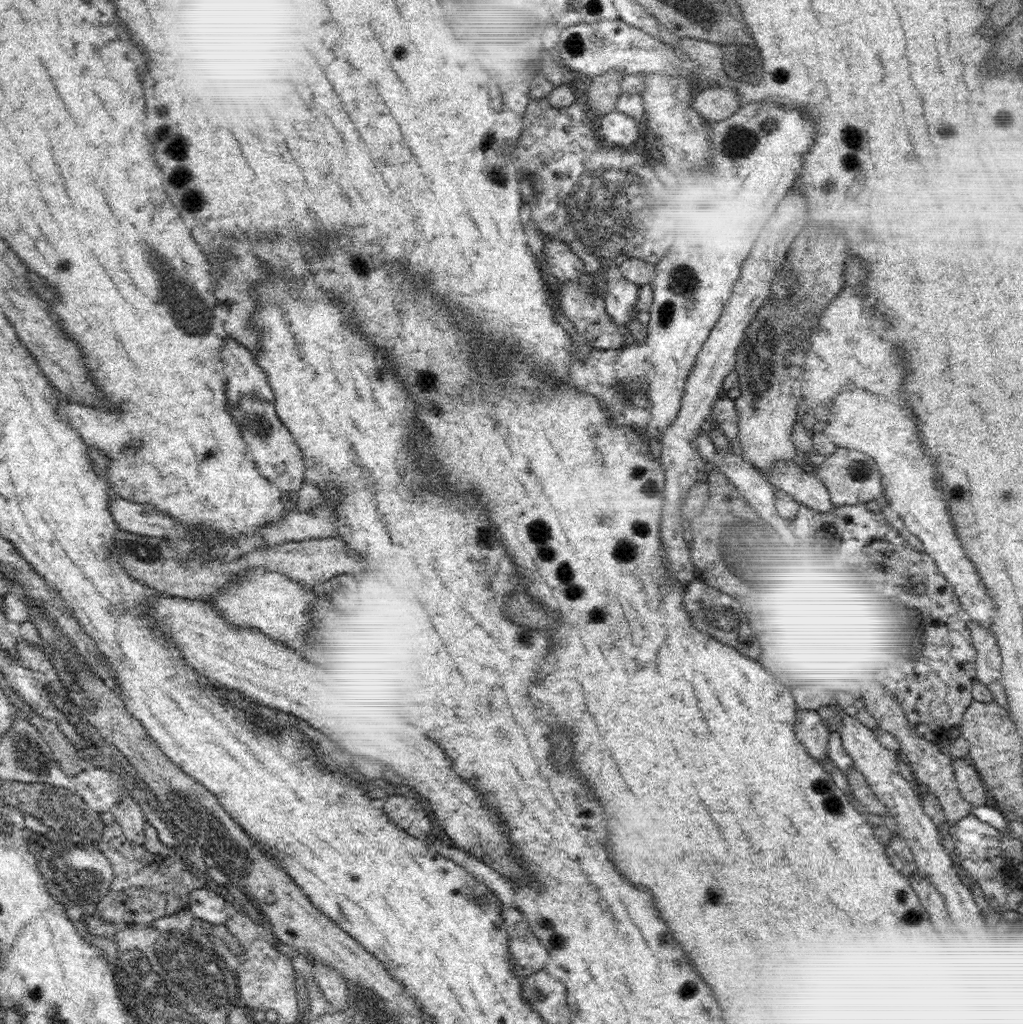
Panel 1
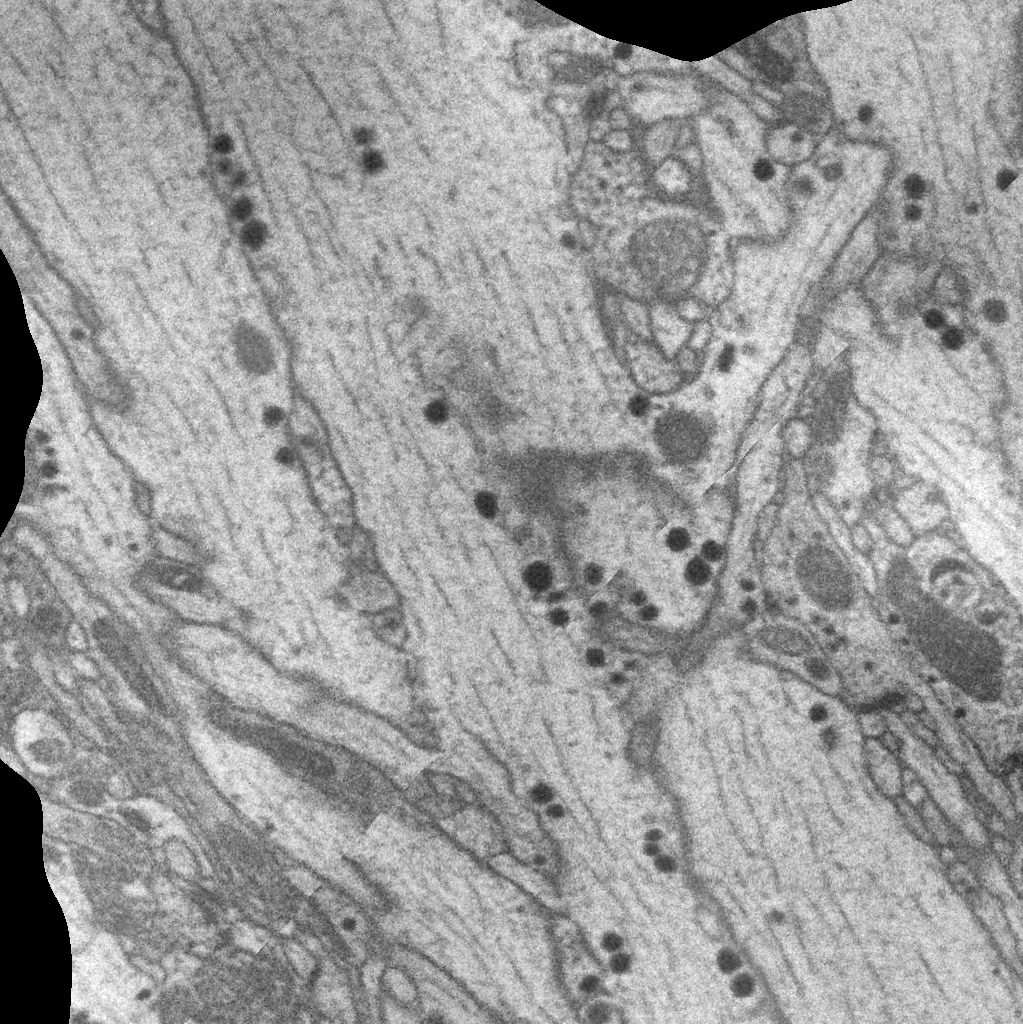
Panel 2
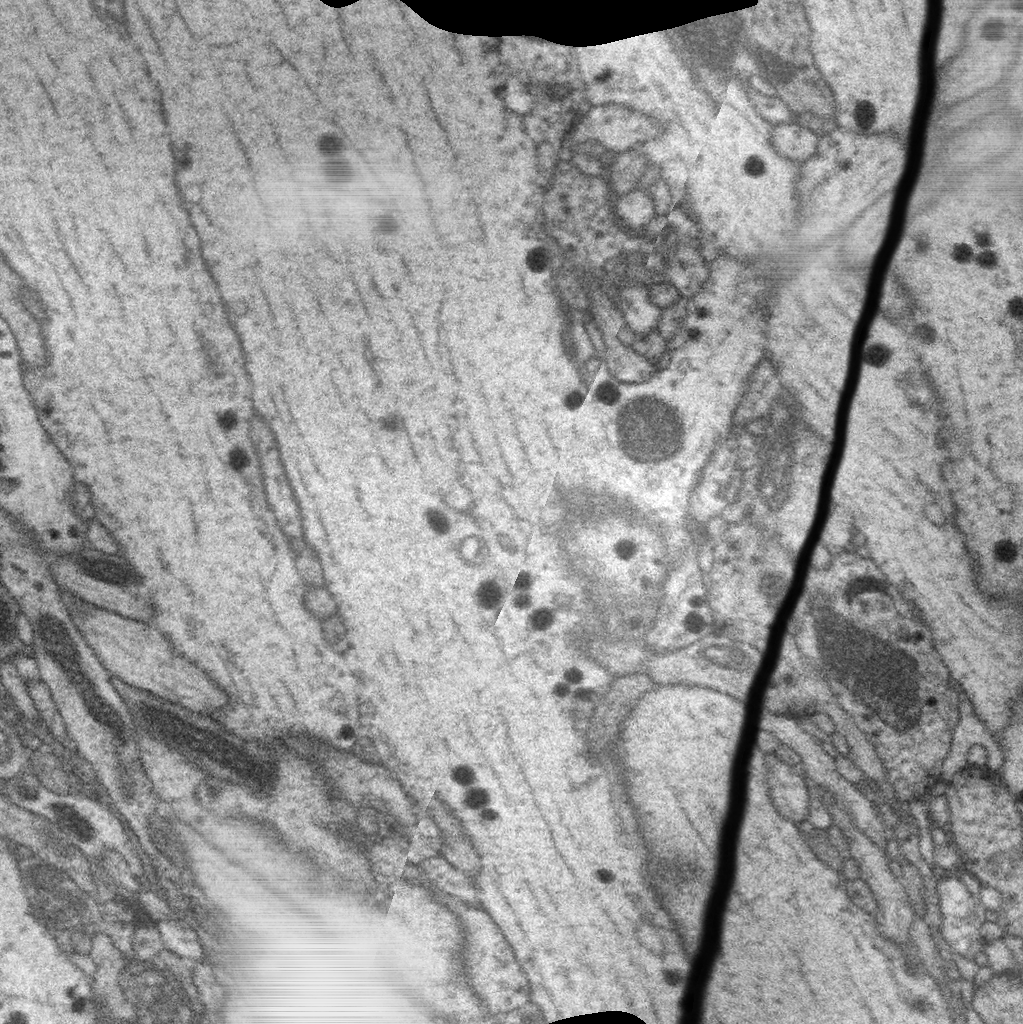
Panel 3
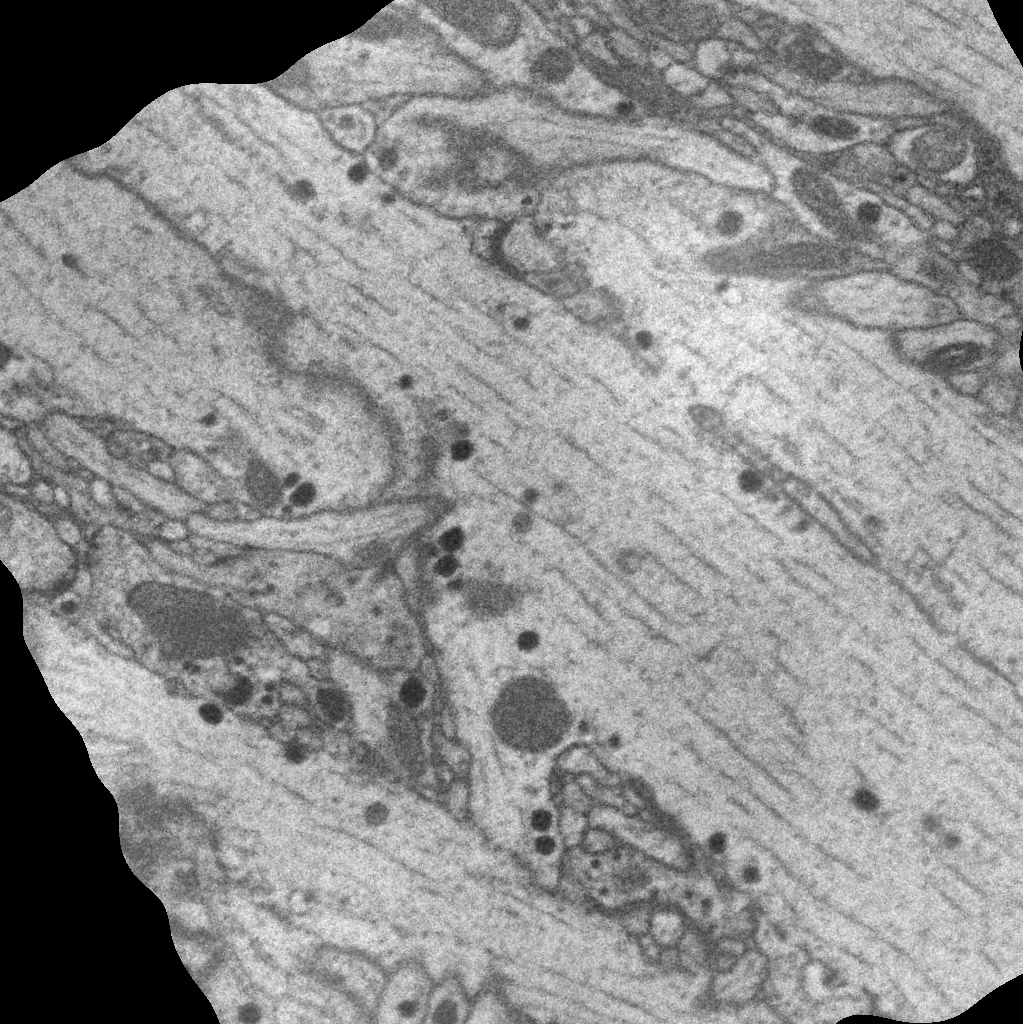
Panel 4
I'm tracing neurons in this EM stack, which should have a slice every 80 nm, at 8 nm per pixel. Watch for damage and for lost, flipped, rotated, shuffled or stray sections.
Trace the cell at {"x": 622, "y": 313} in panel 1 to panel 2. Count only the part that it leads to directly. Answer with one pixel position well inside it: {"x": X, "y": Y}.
{"x": 671, "y": 332}

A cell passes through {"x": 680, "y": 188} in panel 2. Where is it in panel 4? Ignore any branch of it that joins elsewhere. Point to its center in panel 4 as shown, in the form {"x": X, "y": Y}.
{"x": 665, "y": 928}

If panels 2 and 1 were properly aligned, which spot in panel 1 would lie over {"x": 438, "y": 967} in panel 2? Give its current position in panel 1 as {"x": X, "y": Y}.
{"x": 373, "y": 951}

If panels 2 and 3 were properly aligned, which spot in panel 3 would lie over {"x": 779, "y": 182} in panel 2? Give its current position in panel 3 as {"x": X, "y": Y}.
{"x": 771, "y": 180}

